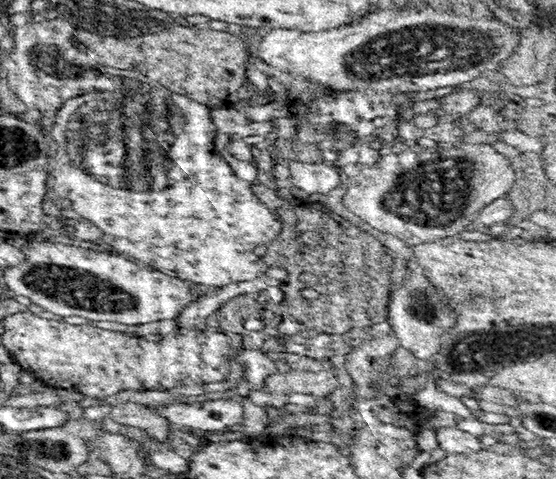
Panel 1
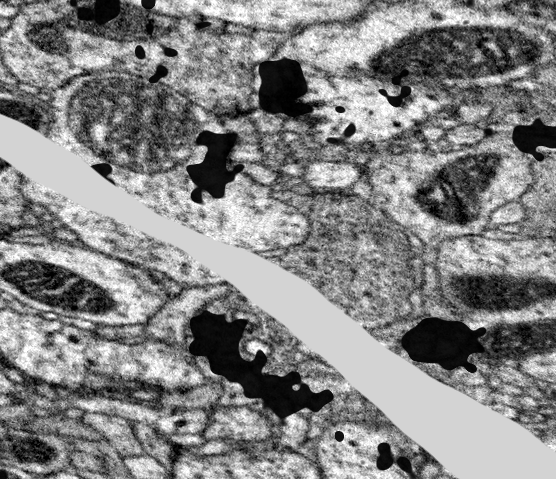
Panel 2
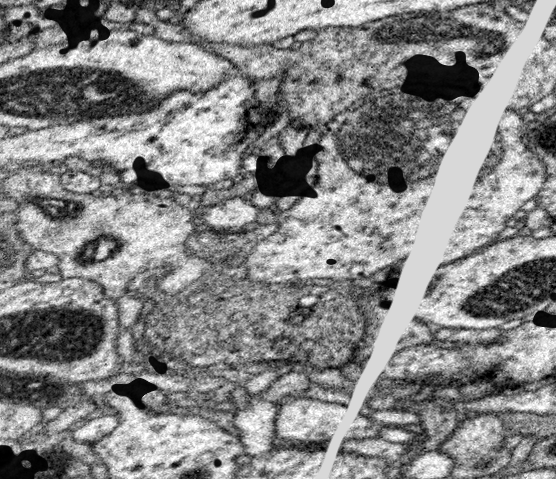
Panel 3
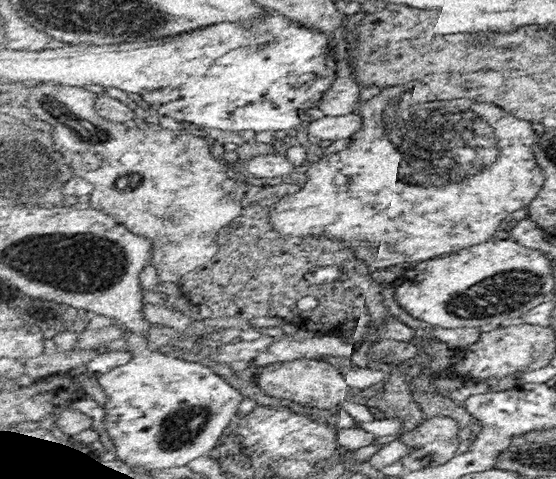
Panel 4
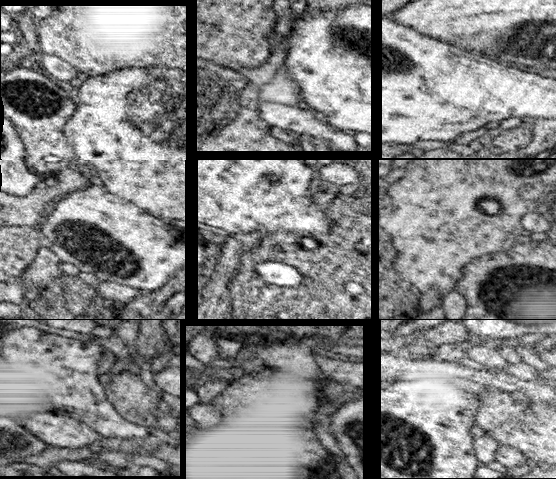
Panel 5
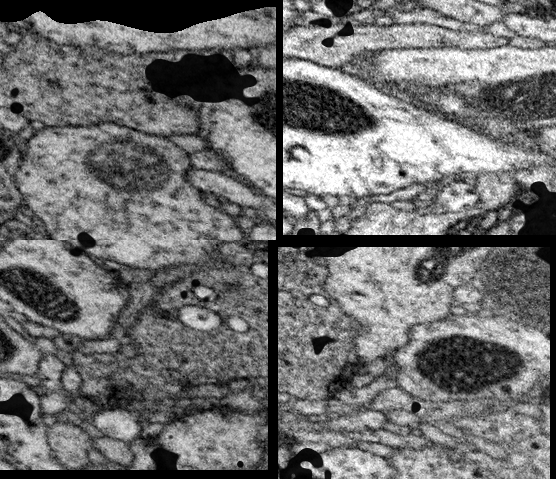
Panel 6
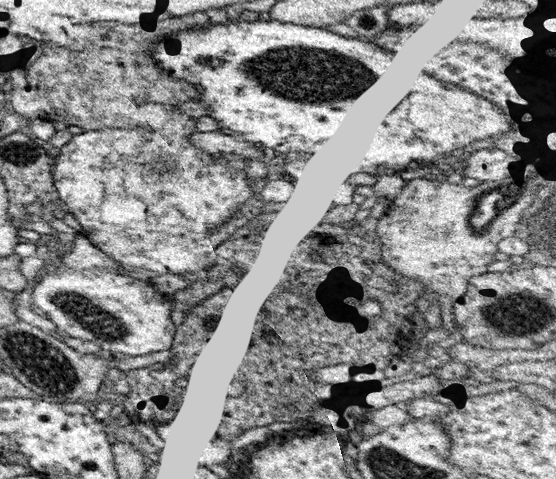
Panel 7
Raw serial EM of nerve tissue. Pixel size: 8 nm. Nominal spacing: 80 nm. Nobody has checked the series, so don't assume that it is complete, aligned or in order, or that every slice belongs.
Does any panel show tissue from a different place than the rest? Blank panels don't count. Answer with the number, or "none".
none

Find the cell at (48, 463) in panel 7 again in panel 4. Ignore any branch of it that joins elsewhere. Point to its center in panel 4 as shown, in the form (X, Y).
(505, 415)

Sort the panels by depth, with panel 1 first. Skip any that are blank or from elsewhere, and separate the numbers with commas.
1, 2, 3, 4, 5, 6, 7

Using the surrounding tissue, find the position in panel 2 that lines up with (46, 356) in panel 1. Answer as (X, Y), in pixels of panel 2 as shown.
(30, 352)

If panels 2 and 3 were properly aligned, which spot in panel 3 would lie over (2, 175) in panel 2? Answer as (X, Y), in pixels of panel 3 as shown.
(555, 164)

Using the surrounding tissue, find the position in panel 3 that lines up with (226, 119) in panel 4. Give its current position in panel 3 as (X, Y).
(191, 175)

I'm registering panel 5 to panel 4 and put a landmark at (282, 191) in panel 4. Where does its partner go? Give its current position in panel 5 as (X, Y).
(336, 197)

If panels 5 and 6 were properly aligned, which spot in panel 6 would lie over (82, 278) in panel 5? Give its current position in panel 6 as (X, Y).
(20, 318)

